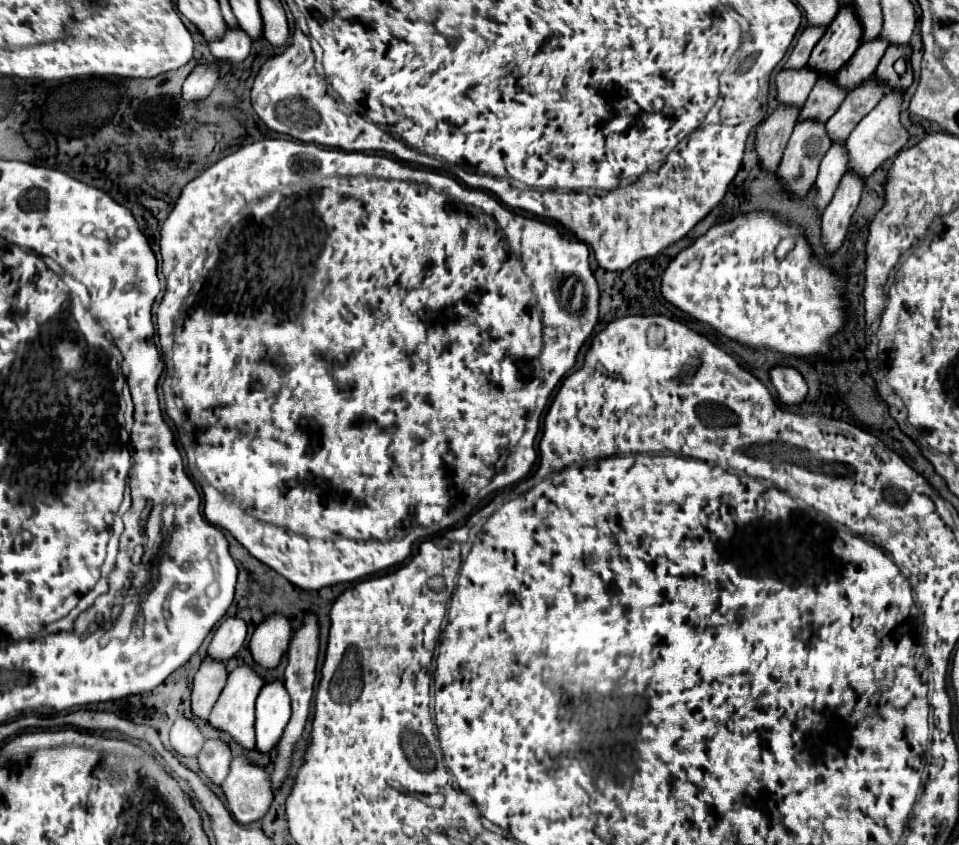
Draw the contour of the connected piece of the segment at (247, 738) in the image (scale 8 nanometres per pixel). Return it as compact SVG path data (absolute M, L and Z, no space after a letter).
M239 665L237 669L233 669L227 677L227 683L209 715L209 723L215 729L227 731L241 747L245 749L253 749L255 747L255 699L259 695L259 689L263 687L263 679L255 673L255 669L251 665Z

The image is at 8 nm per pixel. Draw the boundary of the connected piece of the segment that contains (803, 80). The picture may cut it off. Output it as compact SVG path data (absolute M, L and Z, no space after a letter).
M805 65L803 69L783 69L777 75L775 81L777 81L777 99L779 99L779 103L799 107L807 101L807 95L811 93L817 77Z

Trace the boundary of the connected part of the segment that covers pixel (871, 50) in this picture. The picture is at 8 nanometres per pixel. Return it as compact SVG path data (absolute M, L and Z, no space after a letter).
M879 39L861 43L855 55L851 57L851 61L847 61L843 69L839 69L837 83L845 89L855 89L861 81L869 79L875 73L875 65L879 65L887 47L889 45L883 45L883 41Z

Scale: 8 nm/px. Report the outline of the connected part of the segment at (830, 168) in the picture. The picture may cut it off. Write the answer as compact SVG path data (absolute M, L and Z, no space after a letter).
M845 143L843 145L831 145L831 149L825 153L821 167L819 167L819 175L817 175L817 205L821 209L825 209L839 185L839 179L843 177L843 173L847 171L847 149Z

